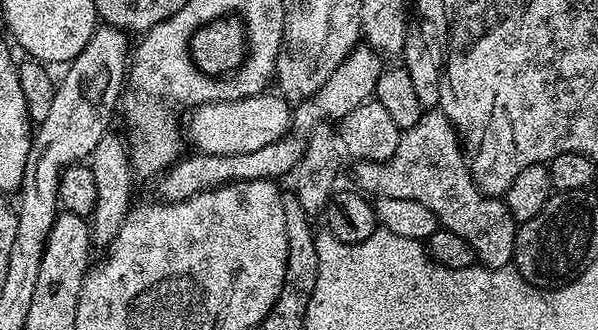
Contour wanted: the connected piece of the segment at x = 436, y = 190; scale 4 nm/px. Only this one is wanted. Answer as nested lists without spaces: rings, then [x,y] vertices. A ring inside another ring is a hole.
[[[438,110],[424,111],[423,117],[411,128],[406,129],[399,137],[399,145],[397,150],[391,158],[382,162],[373,160],[360,160],[354,165],[355,167],[355,180],[360,189],[364,193],[370,194],[375,198],[413,198],[413,202],[421,202],[421,206],[429,206],[429,210],[433,210],[433,214],[439,220],[439,227],[447,228],[453,234],[457,234],[457,238],[465,238],[465,242],[469,242],[469,246],[473,246],[475,251],[476,261],[484,268],[506,268],[515,259],[515,233],[517,231],[517,221],[514,220],[509,214],[506,203],[498,196],[484,196],[480,192],[474,180],[471,179],[471,170],[469,161],[463,151],[463,145],[460,141],[459,134],[456,132],[455,127],[447,120],[447,115]]]

